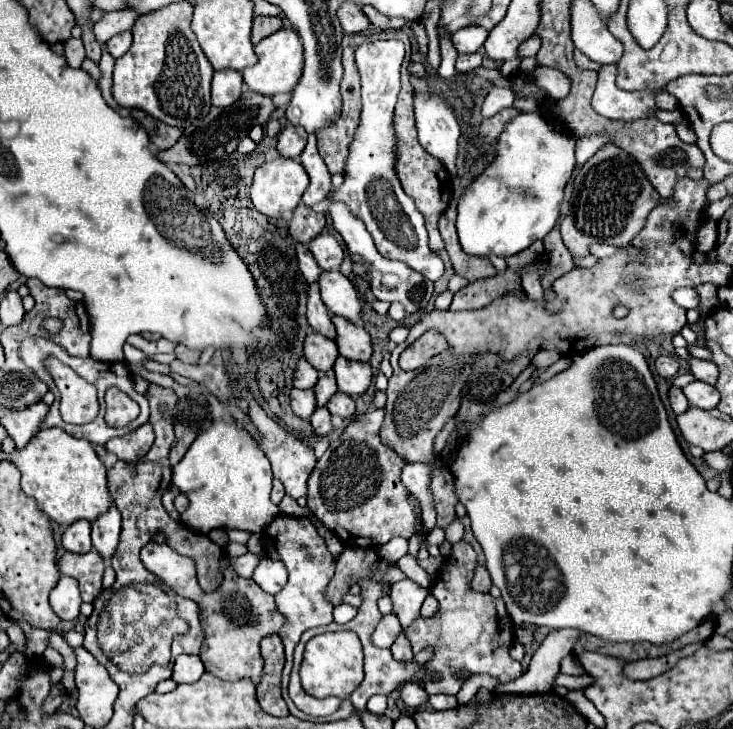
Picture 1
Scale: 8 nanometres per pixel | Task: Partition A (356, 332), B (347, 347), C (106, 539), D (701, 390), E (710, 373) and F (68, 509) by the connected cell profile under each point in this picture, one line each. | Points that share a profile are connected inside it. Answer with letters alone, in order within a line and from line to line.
A B
C
D
E
F

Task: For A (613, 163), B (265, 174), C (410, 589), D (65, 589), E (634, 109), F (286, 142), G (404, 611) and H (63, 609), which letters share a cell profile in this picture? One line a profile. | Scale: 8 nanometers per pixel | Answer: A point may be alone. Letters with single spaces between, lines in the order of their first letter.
A
B
C G
D H
E
F

